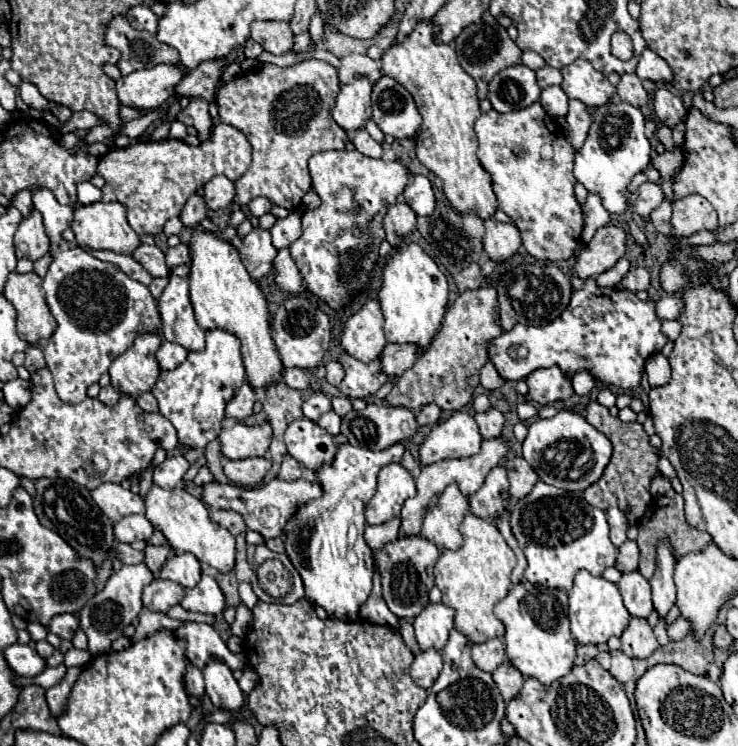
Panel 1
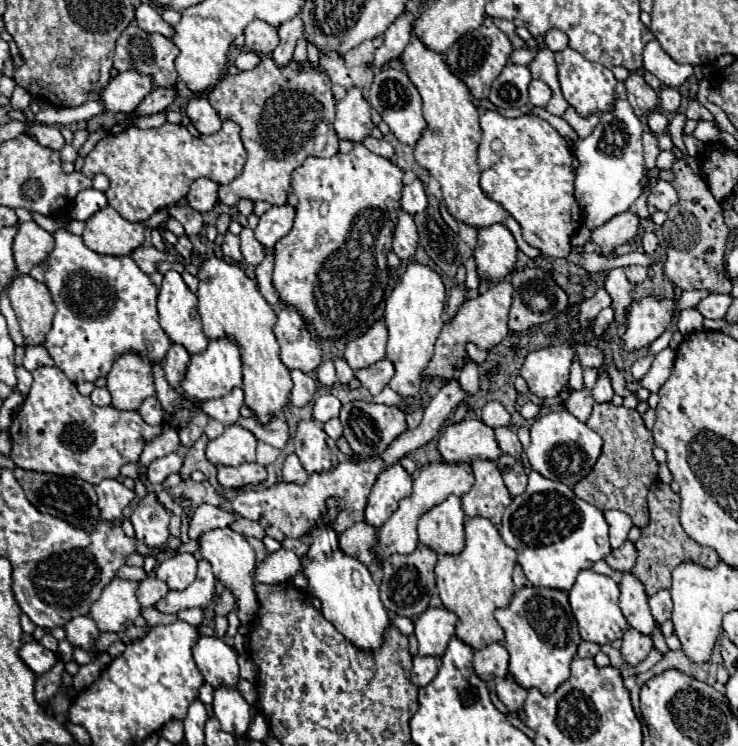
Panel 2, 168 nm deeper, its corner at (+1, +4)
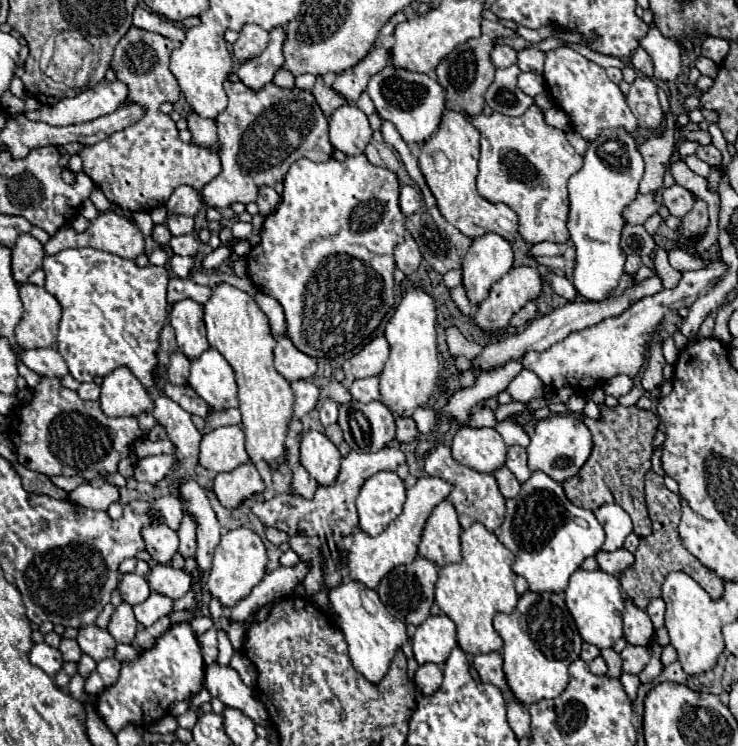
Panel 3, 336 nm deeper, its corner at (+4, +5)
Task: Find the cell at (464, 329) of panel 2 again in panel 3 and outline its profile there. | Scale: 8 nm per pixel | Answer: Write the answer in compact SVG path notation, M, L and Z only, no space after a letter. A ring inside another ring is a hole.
M516 266L504 274L492 288L490 296L478 306L476 324L494 332L506 328L510 318L530 300L542 294L542 276L536 266Z

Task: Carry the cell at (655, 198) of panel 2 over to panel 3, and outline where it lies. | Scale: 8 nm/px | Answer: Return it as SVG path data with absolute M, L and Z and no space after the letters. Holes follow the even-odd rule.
M674 184L674 186L670 186L670 188L666 188L662 192L662 202L670 210L672 216L680 216L682 218L682 216L686 216L692 210L694 194L690 196L690 192L686 188Z

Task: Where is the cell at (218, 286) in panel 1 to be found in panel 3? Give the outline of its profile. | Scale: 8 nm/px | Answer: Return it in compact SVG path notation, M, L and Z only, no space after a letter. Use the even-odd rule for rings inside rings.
M220 284L214 288L212 298L204 304L204 322L210 346L228 360L236 374L240 398L238 410L242 412L246 452L250 460L254 464L274 464L278 460L286 460L288 452L284 440L294 414L294 392L290 388L290 382L274 368L272 350L276 346L276 340L270 336L266 316L262 316L262 310L258 308L258 304L254 304L252 296L230 284Z

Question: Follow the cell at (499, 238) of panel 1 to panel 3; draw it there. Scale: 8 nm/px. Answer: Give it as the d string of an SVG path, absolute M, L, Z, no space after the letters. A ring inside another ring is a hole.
M484 234L472 240L468 254L462 260L462 284L472 306L480 306L490 286L500 280L514 264L512 248L498 234Z

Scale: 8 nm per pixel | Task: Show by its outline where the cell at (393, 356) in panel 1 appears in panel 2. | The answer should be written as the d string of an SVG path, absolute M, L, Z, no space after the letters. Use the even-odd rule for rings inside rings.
M385 357L381 361L377 361L375 365L367 367L367 369L357 369L355 371L355 377L361 381L361 385L371 393L371 395L377 395L383 391L383 387L387 387L387 383L391 381L395 369L393 369L393 363Z

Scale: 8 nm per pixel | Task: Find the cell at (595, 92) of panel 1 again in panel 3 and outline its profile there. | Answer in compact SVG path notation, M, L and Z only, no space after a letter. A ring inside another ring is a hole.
M556 48L546 52L544 78L550 90L552 100L566 112L576 132L582 134L584 140L596 140L604 128L624 128L634 134L638 130L638 120L630 112L624 94L620 88L606 76L606 70L572 48Z

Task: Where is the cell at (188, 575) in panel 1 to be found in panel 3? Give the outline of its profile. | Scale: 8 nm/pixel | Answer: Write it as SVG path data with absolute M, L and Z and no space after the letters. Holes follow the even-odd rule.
M156 564L148 574L148 584L152 592L178 600L190 590L190 576L184 570L176 570L168 564Z

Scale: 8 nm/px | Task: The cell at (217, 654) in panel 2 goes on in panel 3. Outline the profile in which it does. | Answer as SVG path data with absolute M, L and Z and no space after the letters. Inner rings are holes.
M216 662L206 666L206 686L210 694L222 700L228 708L240 710L260 726L268 724L268 710L230 666L220 666Z

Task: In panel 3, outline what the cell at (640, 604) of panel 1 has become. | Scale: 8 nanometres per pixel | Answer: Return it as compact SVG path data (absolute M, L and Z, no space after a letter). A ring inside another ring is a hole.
M626 600L624 608L624 638L632 646L648 646L654 638L654 626L650 624L650 616L636 608L632 602Z

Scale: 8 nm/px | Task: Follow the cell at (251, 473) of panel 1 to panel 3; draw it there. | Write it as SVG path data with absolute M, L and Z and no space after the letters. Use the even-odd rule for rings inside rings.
M246 462L232 472L216 474L214 492L224 508L238 508L252 494L264 492L264 482L252 462Z

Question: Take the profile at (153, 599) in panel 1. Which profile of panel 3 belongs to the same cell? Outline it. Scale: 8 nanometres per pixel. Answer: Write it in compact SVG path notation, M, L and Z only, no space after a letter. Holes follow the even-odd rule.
M128 572L128 574L122 574L122 578L118 582L118 592L124 602L134 606L134 604L144 602L150 596L150 586L144 576Z

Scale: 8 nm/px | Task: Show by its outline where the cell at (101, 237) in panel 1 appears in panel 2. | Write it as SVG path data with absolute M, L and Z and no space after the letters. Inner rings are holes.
M105 207L85 221L83 243L95 253L129 255L143 245L144 227L157 228L168 218L168 210L162 209L143 223L129 223L113 207Z

